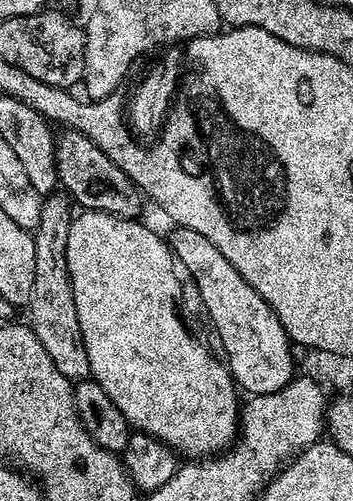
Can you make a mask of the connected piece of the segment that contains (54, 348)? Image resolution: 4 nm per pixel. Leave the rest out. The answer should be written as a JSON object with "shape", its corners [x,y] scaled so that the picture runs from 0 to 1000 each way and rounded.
{"shape":[[[142,391],[122,401],[113,447],[91,463],[102,487],[102,559],[79,613],[79,643],[113,687],[125,687],[125,703],[147,711],[147,727],[159,727],[159,735],[170,735],[170,743],[181,743],[193,756],[244,758],[255,754],[249,703],[238,695],[238,671],[227,663],[227,639],[215,631],[215,599],[204,591],[187,517],[193,455],[204,441],[201,405],[184,393],[164,393]]]}

